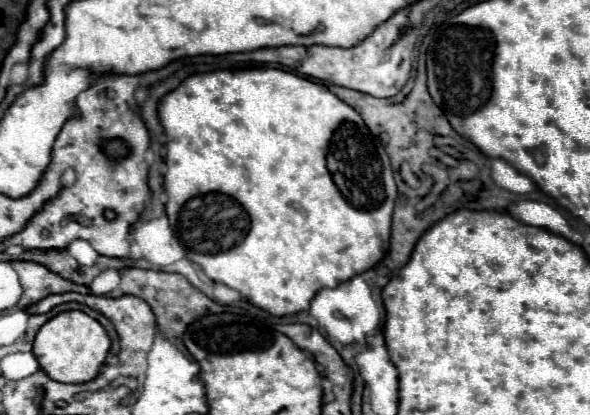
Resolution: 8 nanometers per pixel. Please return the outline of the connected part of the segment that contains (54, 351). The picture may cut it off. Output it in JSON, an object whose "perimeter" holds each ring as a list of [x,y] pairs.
{"perimeter":[[[62,311],[46,321],[46,325],[36,333],[32,353],[50,379],[60,383],[86,383],[100,373],[108,349],[110,337],[96,319],[88,317],[84,311]]]}

